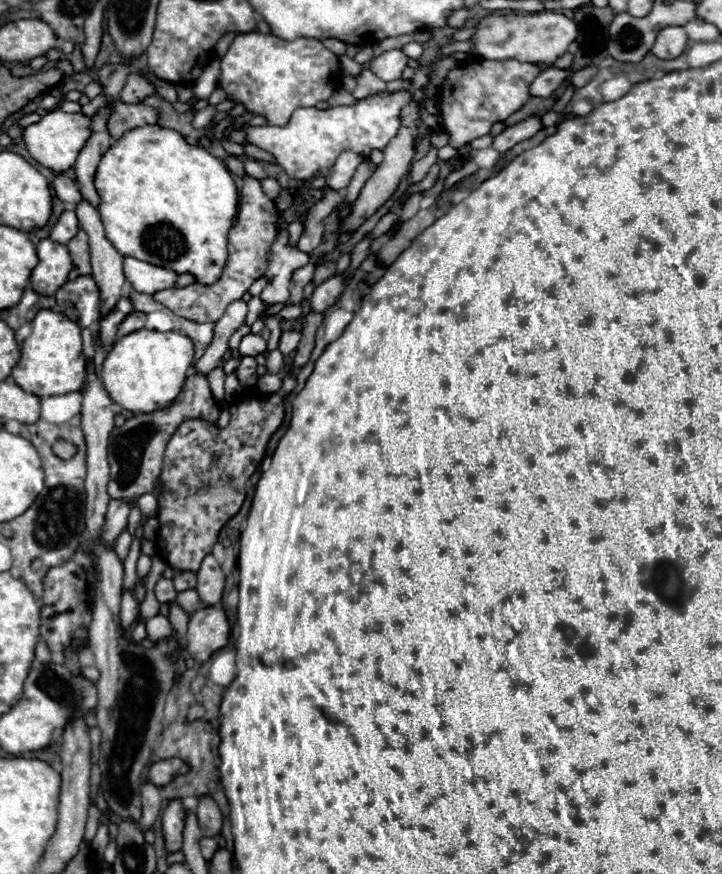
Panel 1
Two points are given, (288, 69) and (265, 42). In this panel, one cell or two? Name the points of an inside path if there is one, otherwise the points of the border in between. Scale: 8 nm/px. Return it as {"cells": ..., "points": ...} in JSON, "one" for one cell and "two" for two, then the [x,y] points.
{"cells":"one","points":[[278,53]]}

